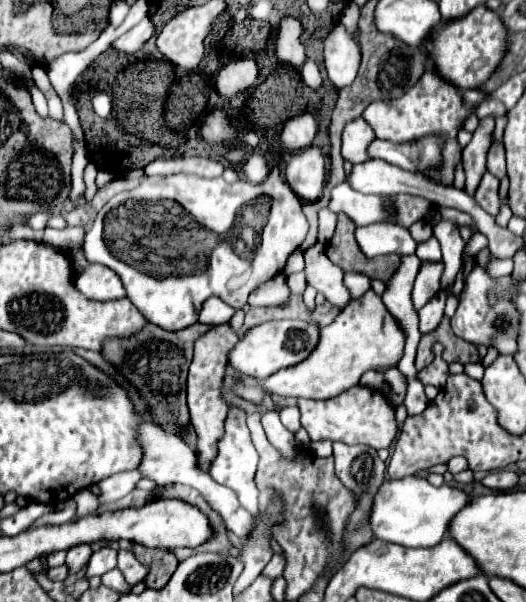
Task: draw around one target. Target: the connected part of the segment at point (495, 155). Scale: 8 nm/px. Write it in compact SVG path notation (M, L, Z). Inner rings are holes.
M506 114L496 118L496 128L494 128L494 142L490 144L488 156L486 156L486 168L492 172L496 178L506 176L506 160L504 160L504 146L502 146L502 132L506 128Z

